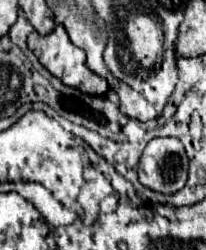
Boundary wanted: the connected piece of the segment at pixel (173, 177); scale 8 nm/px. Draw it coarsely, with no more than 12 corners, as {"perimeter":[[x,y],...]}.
{"perimeter":[[154,138],[138,164],[140,182],[174,194],[188,178],[178,138]]}

